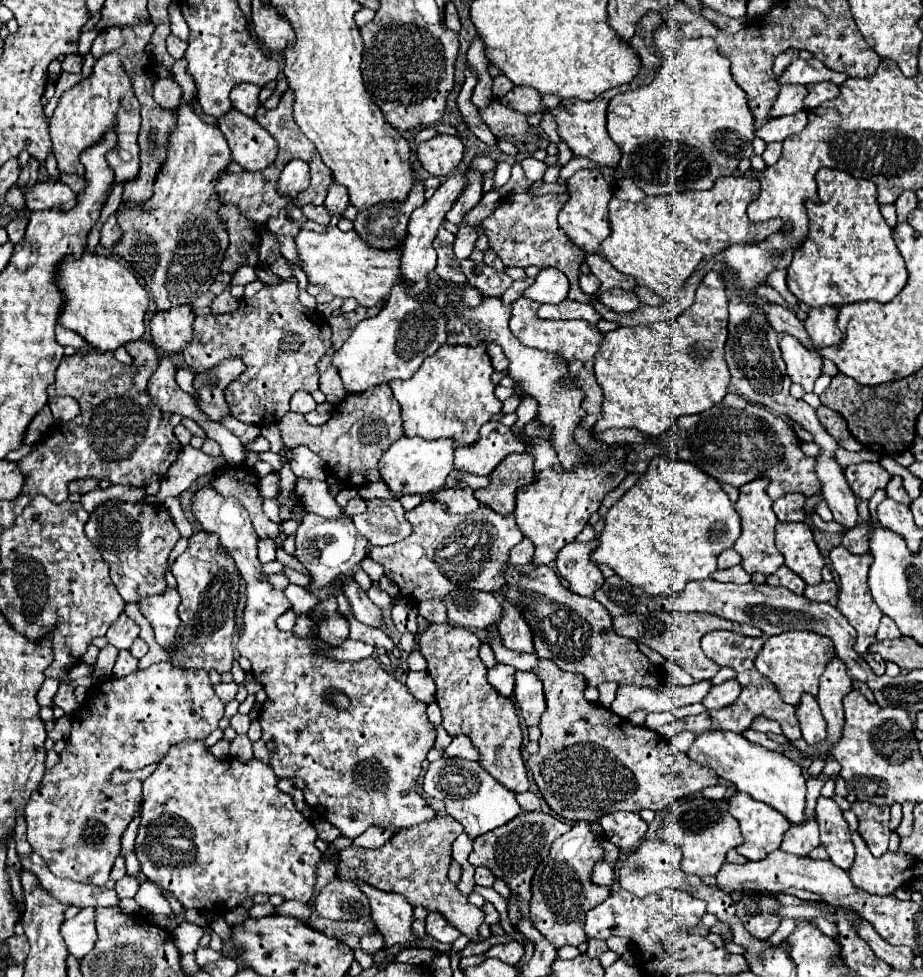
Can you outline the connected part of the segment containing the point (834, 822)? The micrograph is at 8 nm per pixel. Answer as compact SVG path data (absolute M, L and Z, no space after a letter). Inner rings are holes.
M819 797L815 813L821 829L821 845L829 853L829 859L847 871L853 863L853 843L841 809L833 803L833 799Z

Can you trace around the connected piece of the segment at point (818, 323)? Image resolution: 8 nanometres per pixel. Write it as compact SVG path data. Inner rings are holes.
M835 307L811 309L809 317L803 321L803 325L815 347L831 347L843 339L843 333L837 327L837 309Z

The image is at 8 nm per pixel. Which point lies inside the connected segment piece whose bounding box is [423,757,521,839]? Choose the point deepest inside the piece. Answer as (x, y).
(471, 795)

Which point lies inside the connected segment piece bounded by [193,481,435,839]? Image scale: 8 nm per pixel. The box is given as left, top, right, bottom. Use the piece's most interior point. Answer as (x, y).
(361, 765)

